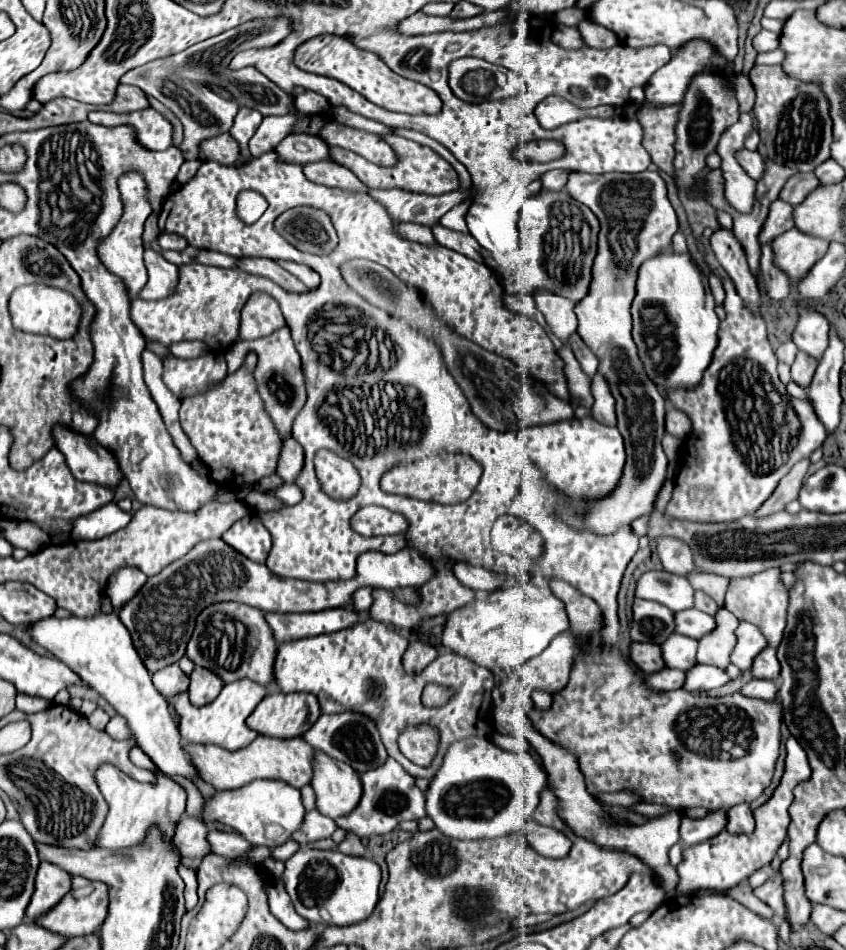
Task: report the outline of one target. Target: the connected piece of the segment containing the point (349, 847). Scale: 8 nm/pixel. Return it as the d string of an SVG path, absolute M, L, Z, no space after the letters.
M346 832L346 838L338 844L338 850L344 854L350 854L350 856L364 856L366 854L366 848L362 846L360 838L352 832Z

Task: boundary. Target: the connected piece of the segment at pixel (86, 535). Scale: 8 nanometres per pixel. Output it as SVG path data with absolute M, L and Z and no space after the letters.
M108 502L106 506L100 506L98 510L92 510L86 516L78 516L72 522L72 538L78 540L104 538L112 532L126 528L130 520L132 520L130 512L120 510L116 502Z

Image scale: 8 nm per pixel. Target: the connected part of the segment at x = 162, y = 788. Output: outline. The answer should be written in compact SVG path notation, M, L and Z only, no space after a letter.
M106 763L102 764L94 774L94 780L102 792L102 796L106 798L108 806L110 806L110 812L106 816L106 822L94 842L96 848L106 848L106 850L122 850L122 848L134 848L138 844L142 844L146 840L146 834L148 834L148 828L150 826L156 826L162 834L164 834L164 840L172 838L174 836L174 828L176 824L180 822L182 814L186 812L186 800L187 794L183 787L178 784L174 784L168 777L155 772L156 784L136 784L136 780L132 780L128 774L124 772L116 772L114 767L106 767Z

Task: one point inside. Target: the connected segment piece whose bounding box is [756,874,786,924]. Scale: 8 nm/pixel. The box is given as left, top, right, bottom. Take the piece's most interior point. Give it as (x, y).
(770, 893)

